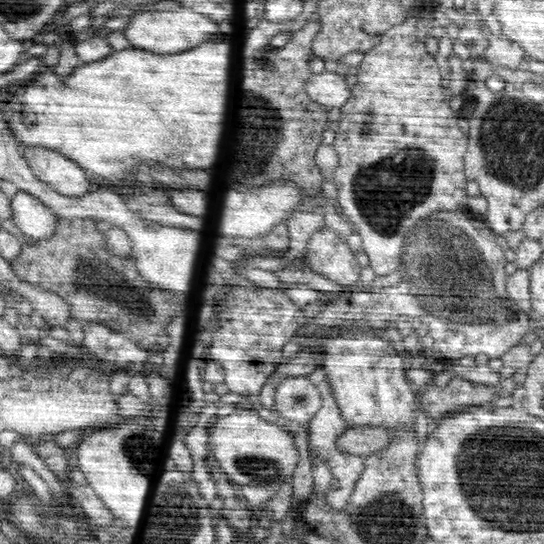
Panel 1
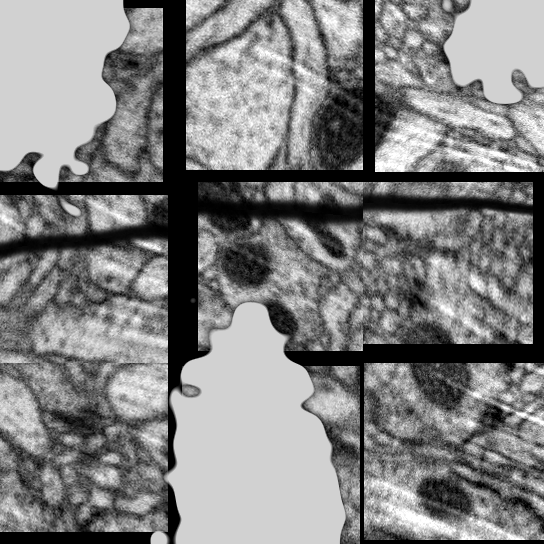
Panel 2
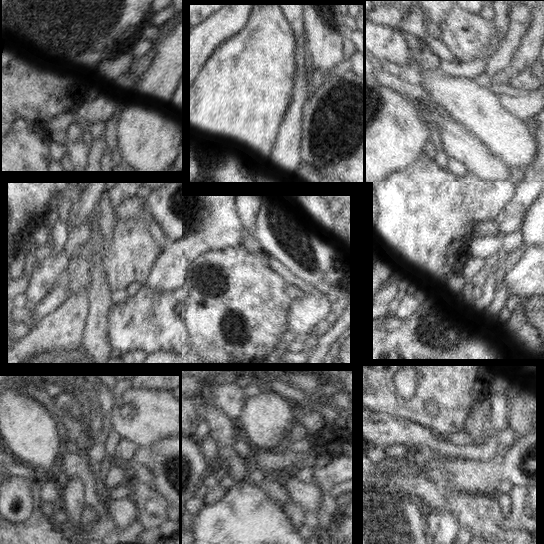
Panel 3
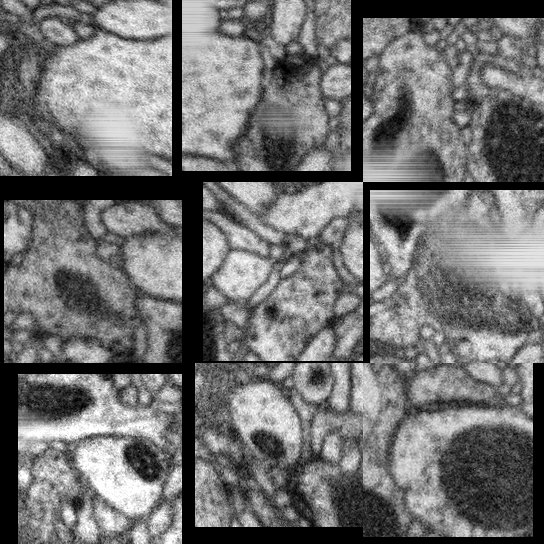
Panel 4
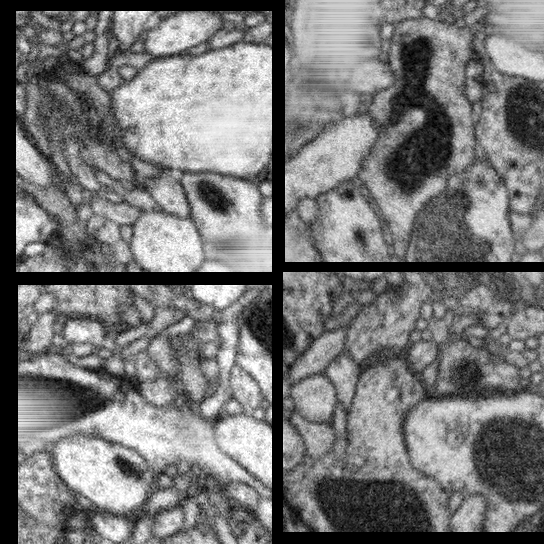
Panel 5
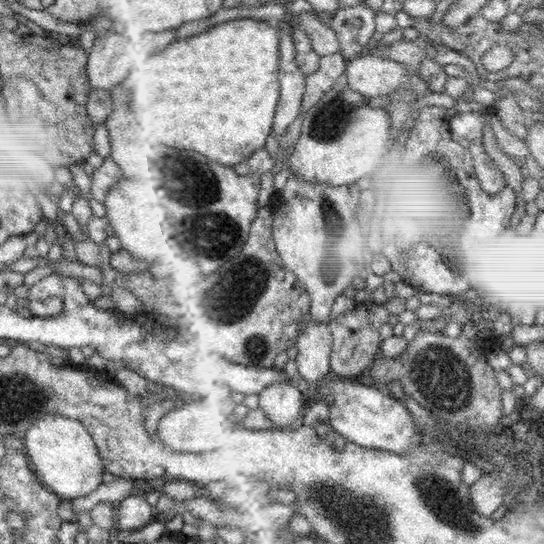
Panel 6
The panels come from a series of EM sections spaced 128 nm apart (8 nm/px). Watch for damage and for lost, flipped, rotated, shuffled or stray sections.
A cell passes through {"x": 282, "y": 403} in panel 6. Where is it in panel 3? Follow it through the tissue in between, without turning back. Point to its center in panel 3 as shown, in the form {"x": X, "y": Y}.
{"x": 266, "y": 417}

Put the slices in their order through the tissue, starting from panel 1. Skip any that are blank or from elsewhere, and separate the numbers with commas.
1, 4, 5, 6, 2, 3

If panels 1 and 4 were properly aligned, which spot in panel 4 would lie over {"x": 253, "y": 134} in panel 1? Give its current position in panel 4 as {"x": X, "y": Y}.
{"x": 276, "y": 135}

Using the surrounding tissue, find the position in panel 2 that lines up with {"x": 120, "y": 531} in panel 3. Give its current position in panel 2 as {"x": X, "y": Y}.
{"x": 101, "y": 496}

